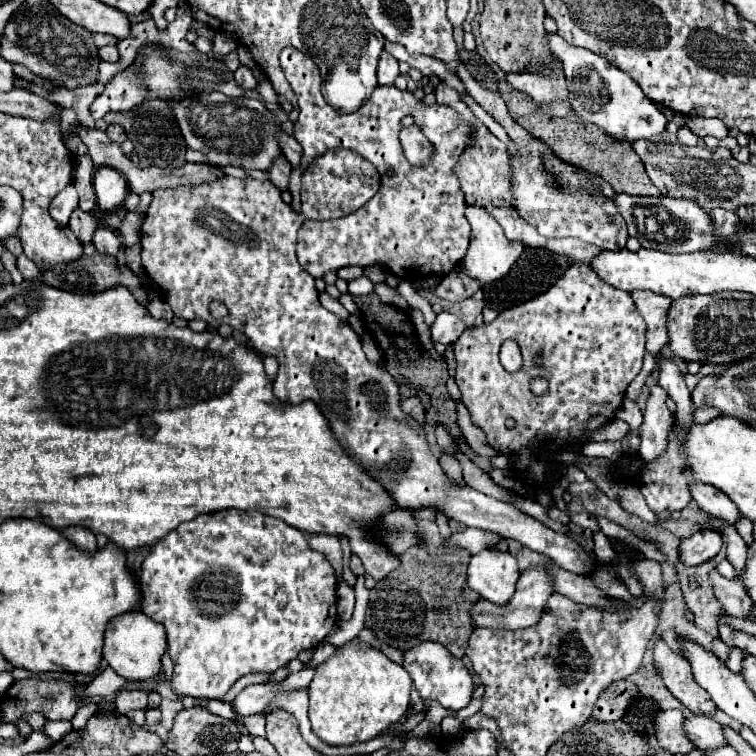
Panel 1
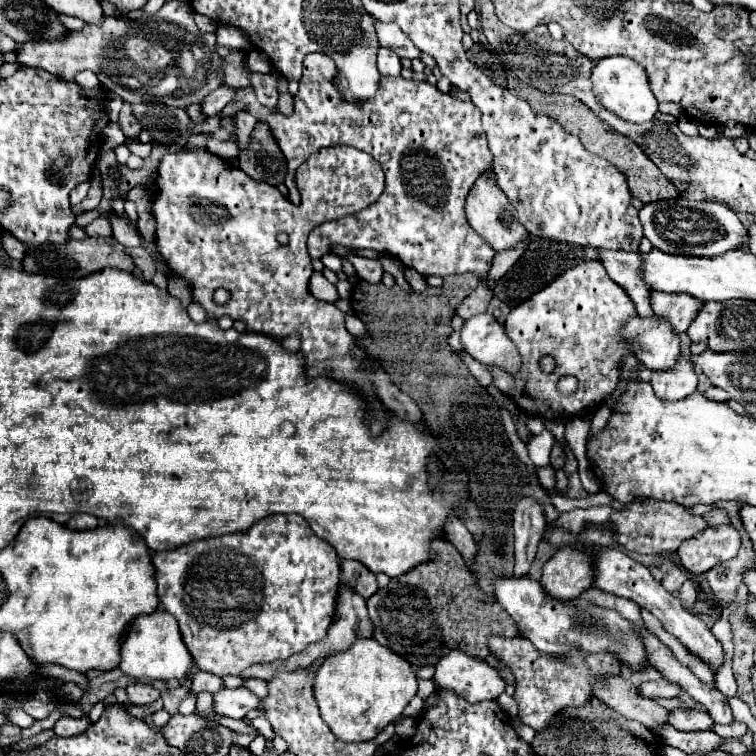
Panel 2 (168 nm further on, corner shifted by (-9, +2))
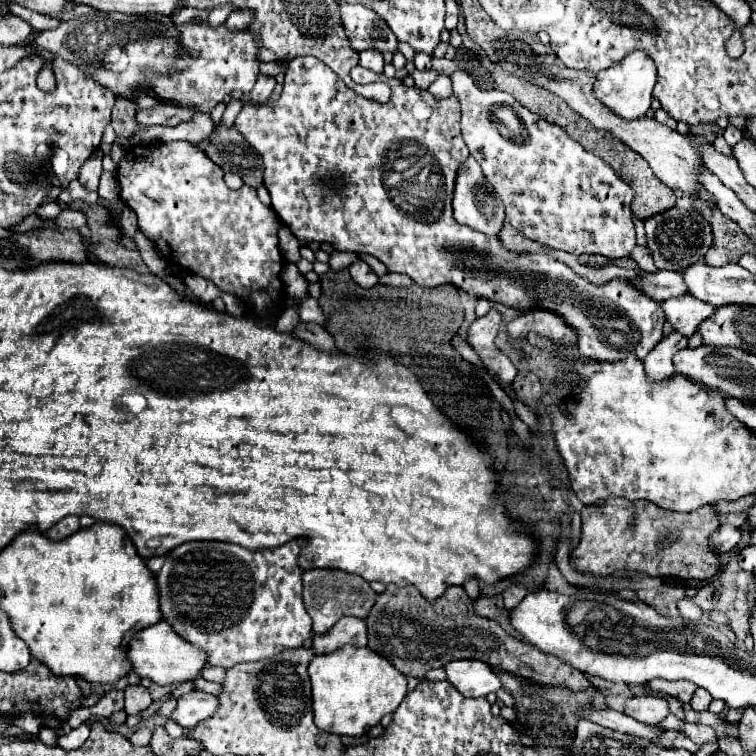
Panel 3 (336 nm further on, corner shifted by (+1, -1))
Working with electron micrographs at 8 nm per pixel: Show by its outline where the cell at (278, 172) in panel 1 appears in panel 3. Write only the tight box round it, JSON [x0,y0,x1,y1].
[198,127,264,187]

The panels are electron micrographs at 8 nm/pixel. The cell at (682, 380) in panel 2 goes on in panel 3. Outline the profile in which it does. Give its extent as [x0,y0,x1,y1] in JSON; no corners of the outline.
[644,331,686,383]

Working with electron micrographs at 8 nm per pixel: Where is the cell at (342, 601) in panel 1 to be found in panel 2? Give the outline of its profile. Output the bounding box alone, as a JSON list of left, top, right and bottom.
[314,638,418,742]

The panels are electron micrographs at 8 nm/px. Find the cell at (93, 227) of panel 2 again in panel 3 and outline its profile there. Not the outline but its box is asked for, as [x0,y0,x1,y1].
[56,209,88,229]

